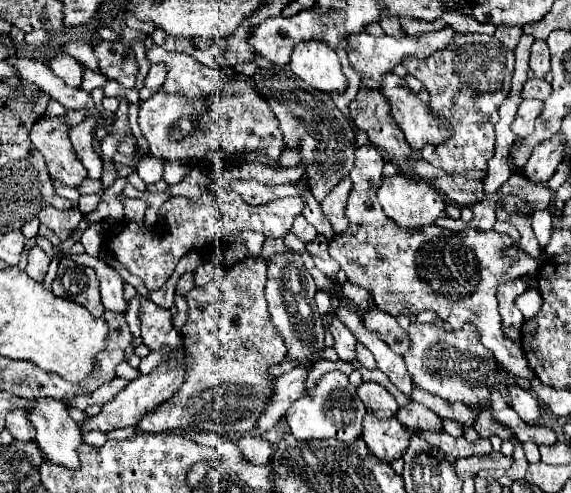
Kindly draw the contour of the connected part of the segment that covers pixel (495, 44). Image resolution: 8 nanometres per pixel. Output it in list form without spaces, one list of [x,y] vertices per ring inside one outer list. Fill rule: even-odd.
[[[469,35],[453,41],[449,49],[433,53],[427,59],[405,57],[403,67],[409,75],[417,77],[429,91],[429,109],[433,117],[445,121],[447,135],[439,145],[425,145],[421,155],[431,165],[447,171],[461,173],[469,169],[487,169],[487,161],[495,155],[495,123],[497,109],[509,93],[513,75],[513,51],[497,41],[495,35]]]

